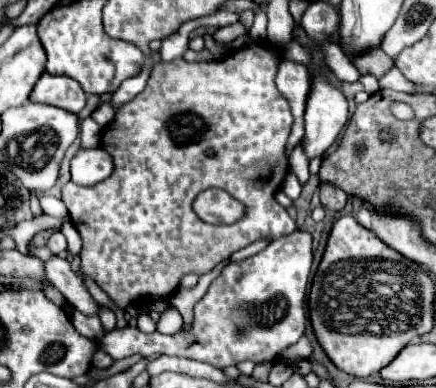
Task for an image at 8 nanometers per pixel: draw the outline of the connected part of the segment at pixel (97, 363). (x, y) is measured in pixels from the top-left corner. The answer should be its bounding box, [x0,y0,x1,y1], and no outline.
[91,346,113,368]

